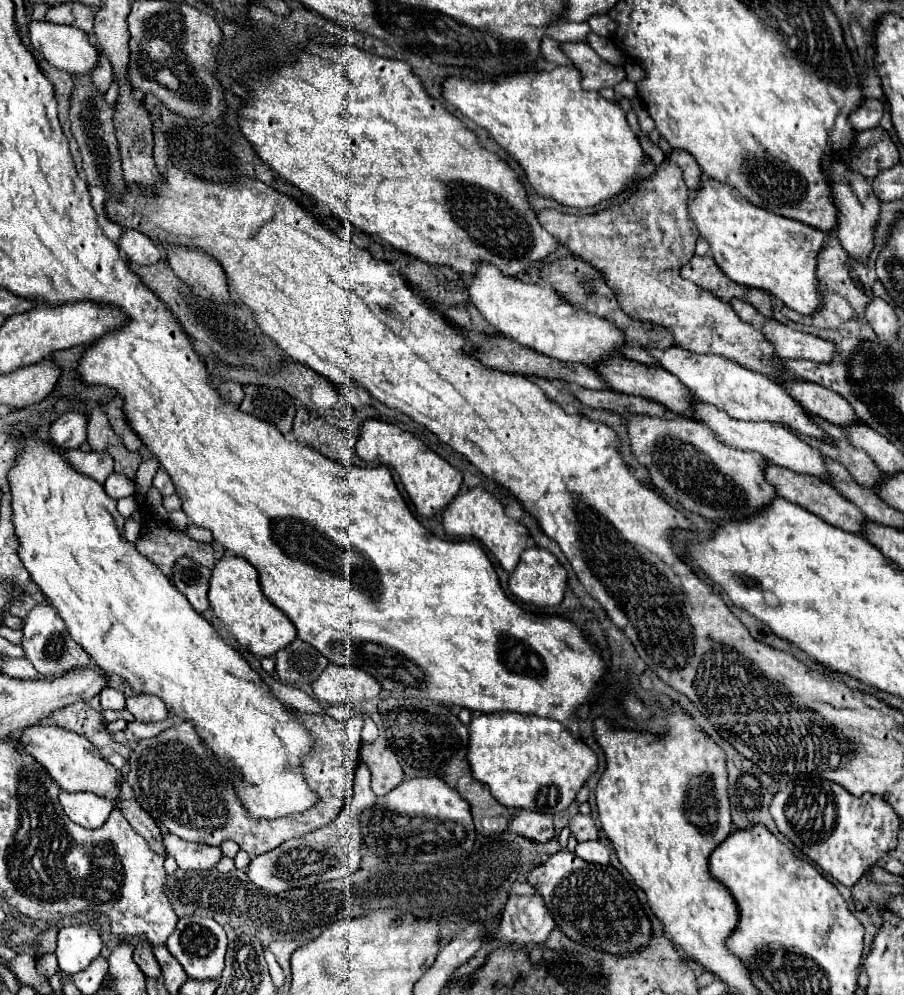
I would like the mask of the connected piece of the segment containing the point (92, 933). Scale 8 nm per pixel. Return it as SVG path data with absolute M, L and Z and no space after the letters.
M70 926L58 932L58 948L56 958L58 966L66 974L82 972L90 966L90 962L100 954L102 940L96 926Z

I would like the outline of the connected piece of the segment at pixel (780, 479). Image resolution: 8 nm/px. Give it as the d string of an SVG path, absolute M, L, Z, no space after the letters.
M768 464L768 468L764 468L764 476L768 476L768 482L776 488L776 494L782 496L784 500L788 500L792 504L800 504L802 508L820 516L824 522L828 522L836 528L842 528L842 530L854 532L854 534L862 532L862 524L866 522L866 516L854 504L850 504L846 498L842 498L828 482L816 480L816 476L796 476L796 472L788 472L788 468L780 468L776 464Z

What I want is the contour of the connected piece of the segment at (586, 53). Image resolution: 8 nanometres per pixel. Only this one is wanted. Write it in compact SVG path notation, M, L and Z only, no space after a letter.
M564 42L560 44L560 50L580 70L584 90L600 92L602 88L614 88L620 80L626 78L624 70L604 62L586 42Z

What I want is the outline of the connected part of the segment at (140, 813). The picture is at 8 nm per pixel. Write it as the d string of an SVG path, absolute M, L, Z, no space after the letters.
M132 798L116 800L114 808L120 810L124 814L124 818L130 820L130 826L150 844L150 848L156 854L166 854L164 846L162 846L162 840L160 840L160 828L158 828L156 820L148 812L144 812Z

